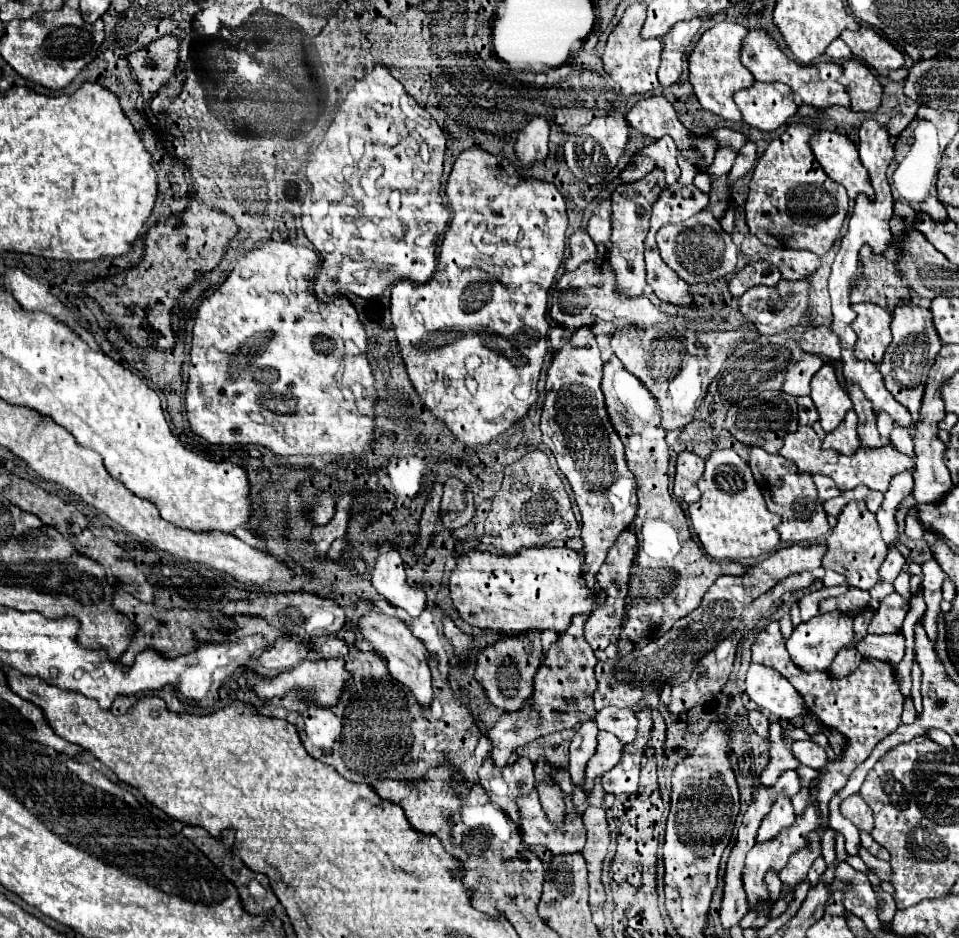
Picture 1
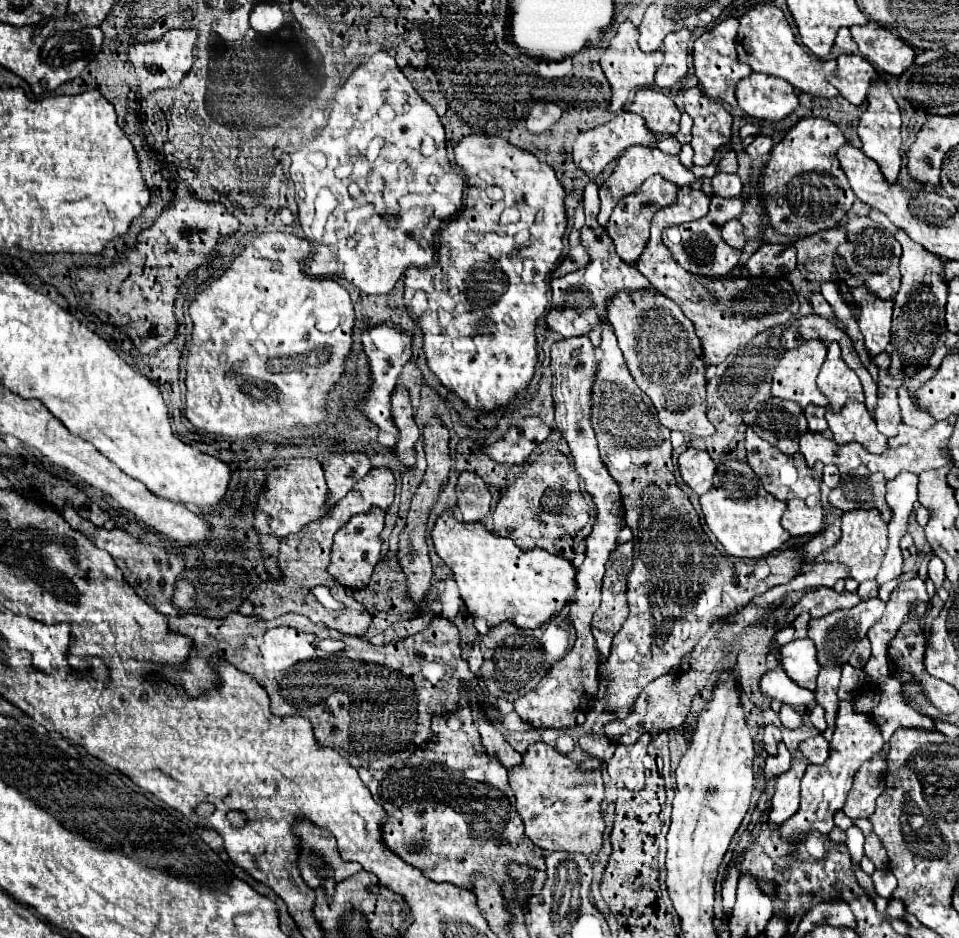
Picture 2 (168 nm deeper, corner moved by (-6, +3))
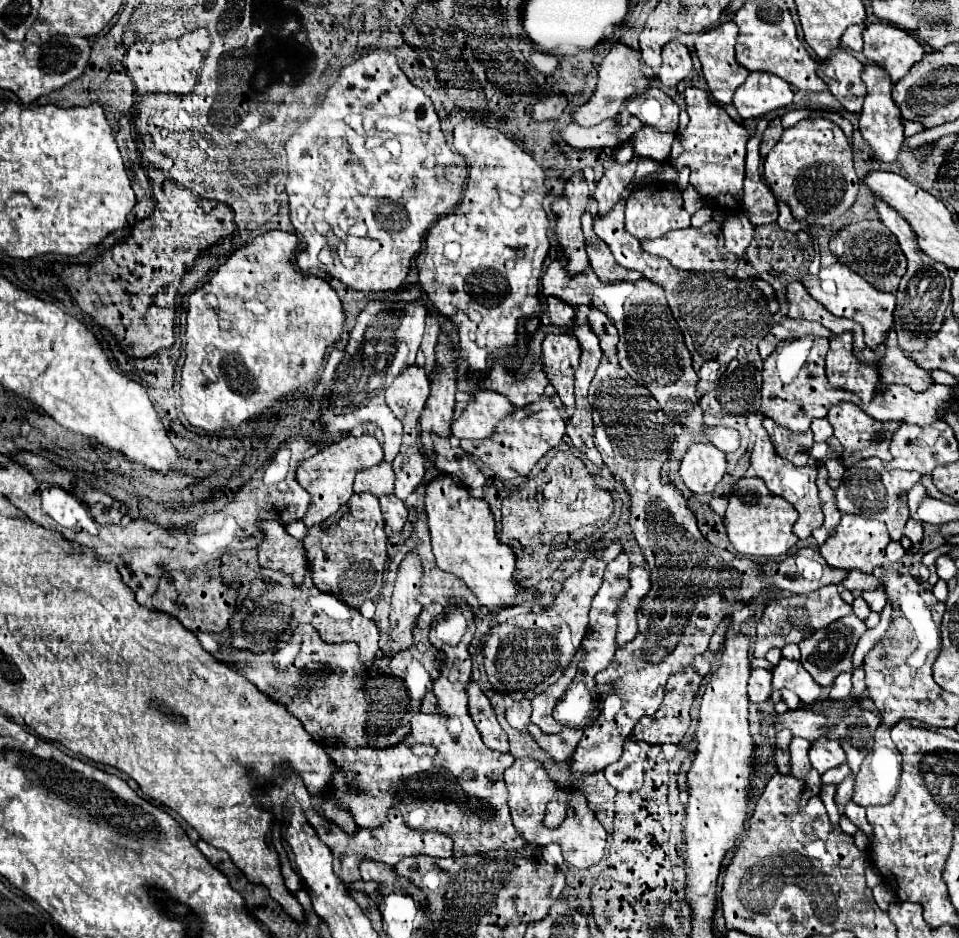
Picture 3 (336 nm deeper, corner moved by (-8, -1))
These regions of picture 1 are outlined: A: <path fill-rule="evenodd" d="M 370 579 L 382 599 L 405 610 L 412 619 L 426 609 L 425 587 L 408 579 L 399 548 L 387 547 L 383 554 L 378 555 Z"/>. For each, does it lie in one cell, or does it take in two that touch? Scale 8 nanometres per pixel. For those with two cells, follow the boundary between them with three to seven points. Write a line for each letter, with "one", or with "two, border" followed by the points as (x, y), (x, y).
A: one

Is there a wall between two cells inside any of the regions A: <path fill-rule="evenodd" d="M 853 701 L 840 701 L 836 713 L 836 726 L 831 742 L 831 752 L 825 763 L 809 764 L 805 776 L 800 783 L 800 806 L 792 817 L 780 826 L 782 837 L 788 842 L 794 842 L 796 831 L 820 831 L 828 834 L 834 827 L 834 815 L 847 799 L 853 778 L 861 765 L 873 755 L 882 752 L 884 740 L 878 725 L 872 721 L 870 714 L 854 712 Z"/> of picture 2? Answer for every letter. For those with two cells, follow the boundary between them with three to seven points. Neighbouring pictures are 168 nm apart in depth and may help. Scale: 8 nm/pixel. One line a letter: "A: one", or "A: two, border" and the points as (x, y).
A: one

